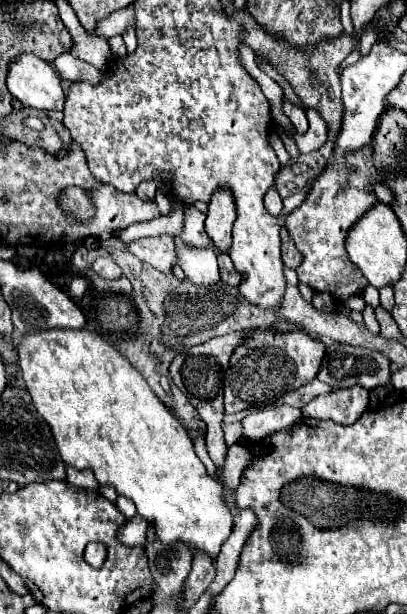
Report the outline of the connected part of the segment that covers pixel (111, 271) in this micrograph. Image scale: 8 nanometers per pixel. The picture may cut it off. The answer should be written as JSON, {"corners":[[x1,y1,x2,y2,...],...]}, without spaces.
{"corners":[[104,257,104,259,96,259,92,269,100,275,100,277,106,277,106,279,118,279,122,275,122,269,114,263,112,257]]}

